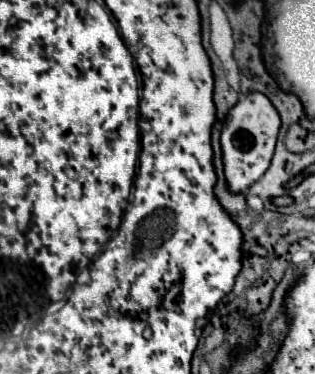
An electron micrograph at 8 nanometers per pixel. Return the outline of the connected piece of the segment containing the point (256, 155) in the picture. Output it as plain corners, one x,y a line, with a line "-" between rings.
249,93
239,97
237,105
227,115
221,131
223,167
231,193
247,193
247,189
267,171
273,157
279,127
279,113
275,113
275,107
271,105
271,101
267,101
267,97
263,97
263,93

